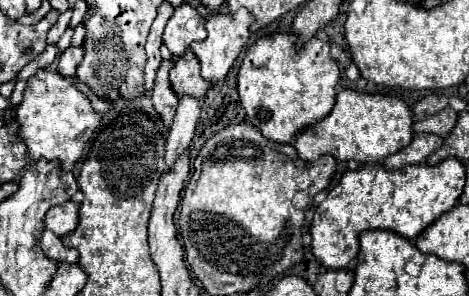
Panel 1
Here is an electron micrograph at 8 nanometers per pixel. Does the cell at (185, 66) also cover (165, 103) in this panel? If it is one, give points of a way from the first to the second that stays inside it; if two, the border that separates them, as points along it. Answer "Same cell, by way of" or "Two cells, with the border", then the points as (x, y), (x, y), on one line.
Two cells, with the border (175, 58), (174, 66), (169, 74), (169, 80), (172, 84), (172, 89), (179, 96)

